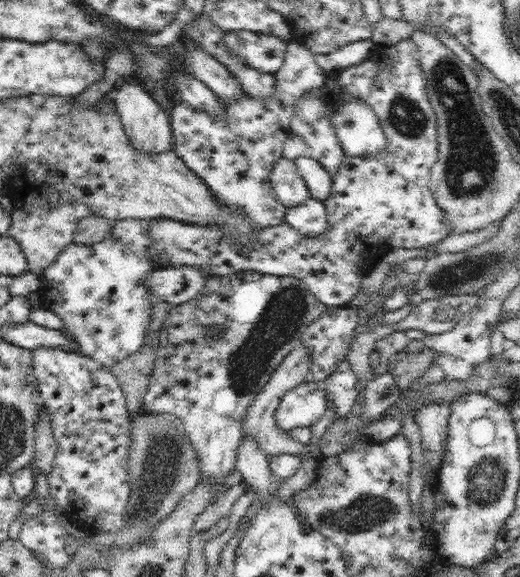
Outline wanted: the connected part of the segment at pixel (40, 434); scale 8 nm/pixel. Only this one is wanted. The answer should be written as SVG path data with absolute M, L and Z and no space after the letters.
M42 404L42 409L37 411L38 423L35 431L35 454L33 457L33 467L40 473L48 475L52 471L57 443L52 432L52 422L50 421L47 409Z

